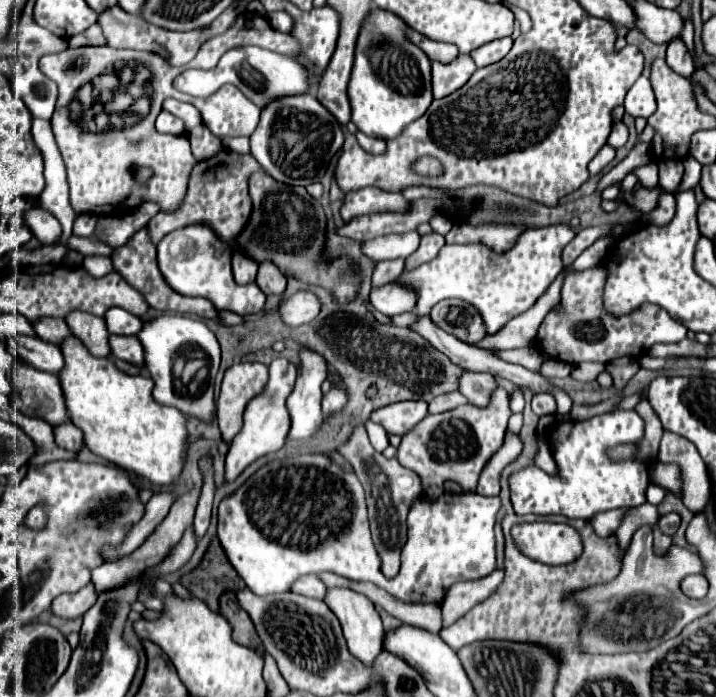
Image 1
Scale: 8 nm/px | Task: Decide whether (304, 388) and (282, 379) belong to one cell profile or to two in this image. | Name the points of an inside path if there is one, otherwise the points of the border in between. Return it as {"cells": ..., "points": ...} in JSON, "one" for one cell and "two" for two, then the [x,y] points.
{"cells":"two","points":[[288,442],[287,436],[291,421],[286,401],[289,394],[293,391],[298,376],[298,367]]}

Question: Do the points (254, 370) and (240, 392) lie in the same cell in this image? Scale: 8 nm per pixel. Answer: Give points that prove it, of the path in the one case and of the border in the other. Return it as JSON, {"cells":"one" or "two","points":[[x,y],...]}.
{"cells":"one","points":[[243,381]]}

